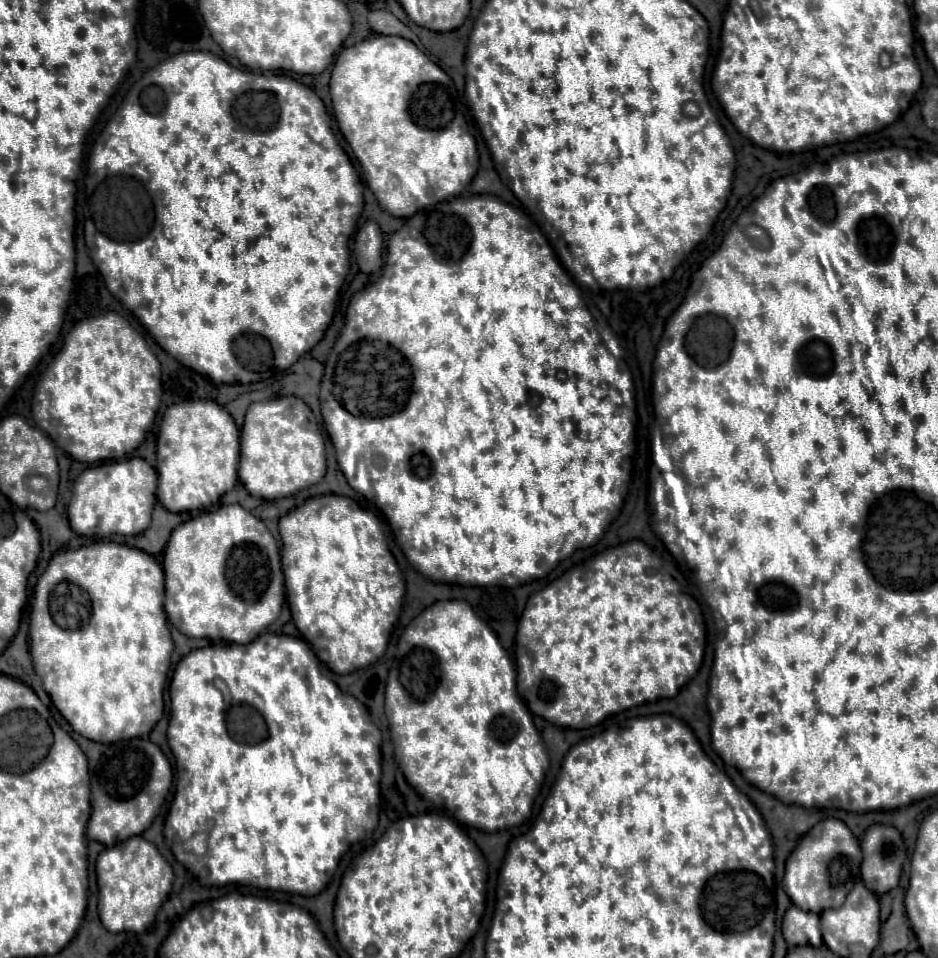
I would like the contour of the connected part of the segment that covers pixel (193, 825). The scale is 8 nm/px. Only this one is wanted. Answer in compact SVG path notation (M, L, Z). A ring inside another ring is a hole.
M264 632L248 644L216 644L216 646L192 650L188 656L184 656L178 662L168 692L170 692L170 706L172 706L172 716L168 724L168 744L176 759L177 780L176 796L164 824L164 836L166 836L166 844L172 848L178 862L182 862L204 886L248 884L248 886L266 888L266 890L282 890L282 892L294 892L302 896L316 896L330 882L338 866L338 860L348 850L350 842L354 842L356 838L358 840L366 838L378 824L378 802L380 802L378 786L380 786L380 774L382 774L378 738L382 736L380 736L380 730L372 724L366 706L360 704L354 696L344 694L333 680L321 672L321 664L306 640L286 636L286 634L272 634L272 632ZM224 699L232 701L230 714ZM226 718L230 718L230 730L234 730L234 736L228 732ZM182 838L189 839L184 843Z

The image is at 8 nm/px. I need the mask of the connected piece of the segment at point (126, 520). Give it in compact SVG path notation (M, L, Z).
M128 458L106 462L84 470L68 504L68 520L76 534L110 536L110 534L142 534L150 526L150 514L156 502L156 470L144 458Z

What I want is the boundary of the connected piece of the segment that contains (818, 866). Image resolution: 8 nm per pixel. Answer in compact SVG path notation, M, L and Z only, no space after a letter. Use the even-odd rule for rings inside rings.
M826 818L818 822L788 856L782 886L792 904L820 914L822 910L842 906L850 886L854 886L854 882L860 878L860 862L860 846L848 826L838 818Z

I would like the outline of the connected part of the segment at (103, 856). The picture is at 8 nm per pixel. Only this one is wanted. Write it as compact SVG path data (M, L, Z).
M142 836L128 838L124 842L114 844L112 848L104 848L96 860L96 876L98 876L98 910L100 920L110 932L134 930L144 932L152 926L156 910L166 900L172 888L172 868L158 852L154 844L144 840Z

